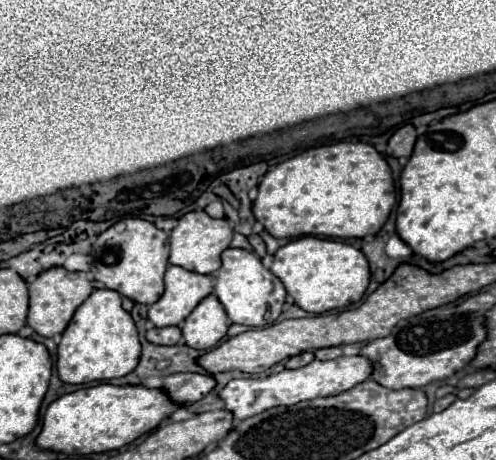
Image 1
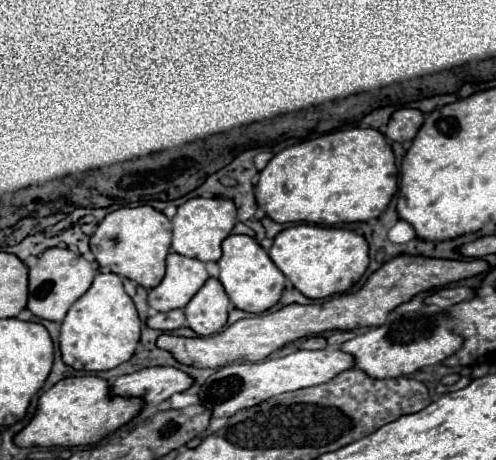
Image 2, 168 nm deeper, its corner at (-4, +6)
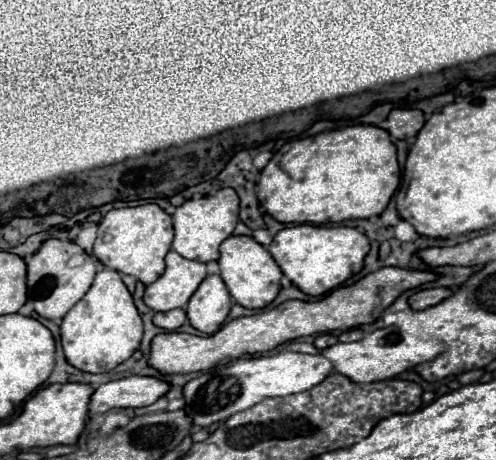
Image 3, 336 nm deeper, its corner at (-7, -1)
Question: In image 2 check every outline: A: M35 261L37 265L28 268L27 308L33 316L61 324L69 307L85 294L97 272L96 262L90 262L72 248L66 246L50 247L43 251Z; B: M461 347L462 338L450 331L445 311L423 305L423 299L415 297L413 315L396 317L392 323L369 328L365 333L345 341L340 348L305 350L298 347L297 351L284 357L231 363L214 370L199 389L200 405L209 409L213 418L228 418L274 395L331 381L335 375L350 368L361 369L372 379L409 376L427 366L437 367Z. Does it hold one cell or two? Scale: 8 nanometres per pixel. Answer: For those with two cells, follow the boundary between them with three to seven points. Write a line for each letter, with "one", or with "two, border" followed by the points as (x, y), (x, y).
A: one
B: two, border (339, 349), (347, 352), (352, 357), (354, 367)

